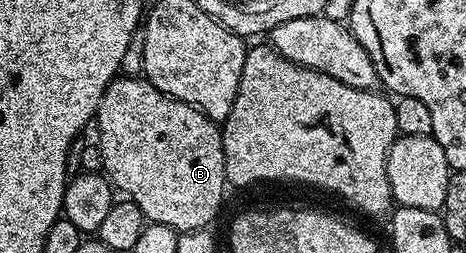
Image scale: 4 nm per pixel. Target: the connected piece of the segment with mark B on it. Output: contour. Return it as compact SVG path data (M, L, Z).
M118 76L114 78L113 83L107 88L107 92L103 92L103 100L97 109L97 117L95 119L95 127L97 126L97 137L95 142L101 148L101 170L106 178L113 183L118 191L121 190L128 201L135 205L143 212L143 216L149 222L158 222L164 226L178 232L187 230L203 230L210 225L209 221L216 216L221 210L221 197L227 191L227 183L225 181L225 161L223 160L223 140L221 139L221 126L210 120L204 112L197 107L180 102L178 98L167 96L163 92L159 92L159 88L155 88L149 83L148 78L142 76L139 78L127 78Z

